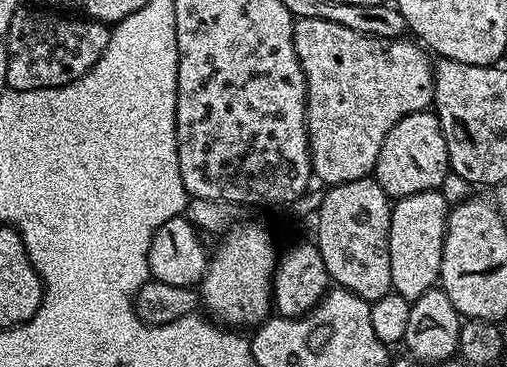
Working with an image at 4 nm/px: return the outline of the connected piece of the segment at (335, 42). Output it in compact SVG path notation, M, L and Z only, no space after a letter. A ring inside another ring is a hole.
M297 18L294 23L294 46L300 59L300 67L306 80L306 130L310 140L310 167L315 178L323 181L323 186L352 183L352 179L369 177L376 167L376 159L380 155L380 147L384 147L384 139L400 119L413 113L420 113L431 108L434 99L434 65L429 52L417 40L401 37L373 37L360 31L352 31L349 27L340 27L340 23L328 23L328 19Z

